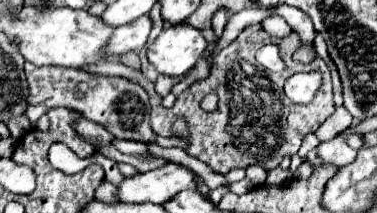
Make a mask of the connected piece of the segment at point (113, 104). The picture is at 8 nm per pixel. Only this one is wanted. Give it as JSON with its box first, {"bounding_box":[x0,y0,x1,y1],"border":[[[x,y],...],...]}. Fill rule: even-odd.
{"bounding_box":[25,63,155,141],"border":[[[25,63],[25,77],[29,81],[29,97],[25,117],[31,123],[37,123],[41,115],[45,115],[53,107],[73,109],[85,119],[101,123],[113,137],[131,139],[131,141],[153,141],[155,133],[149,123],[149,97],[141,85],[133,85],[123,77],[91,77],[79,69],[63,69],[63,67],[35,67]]]}

